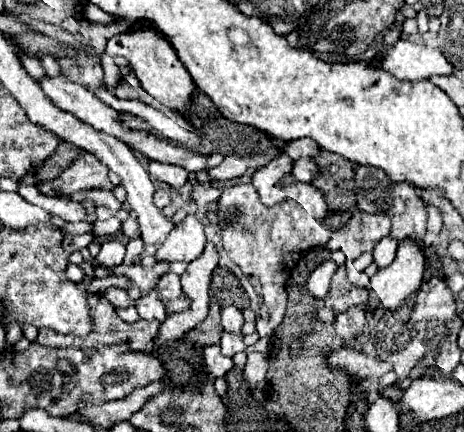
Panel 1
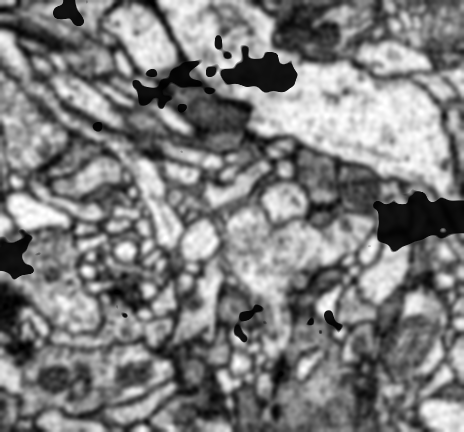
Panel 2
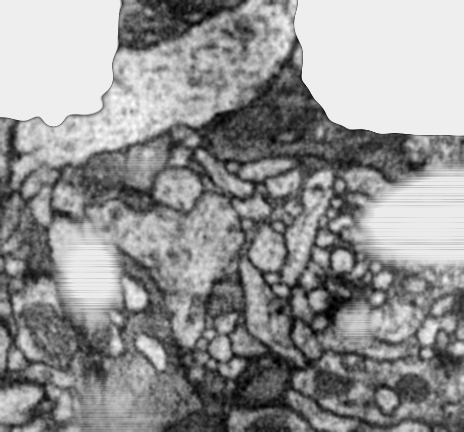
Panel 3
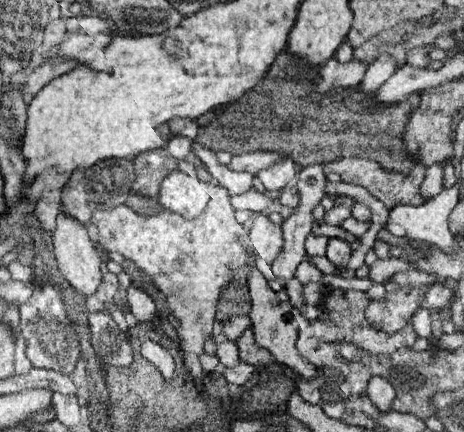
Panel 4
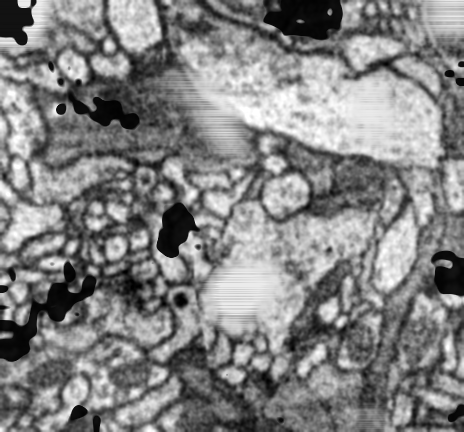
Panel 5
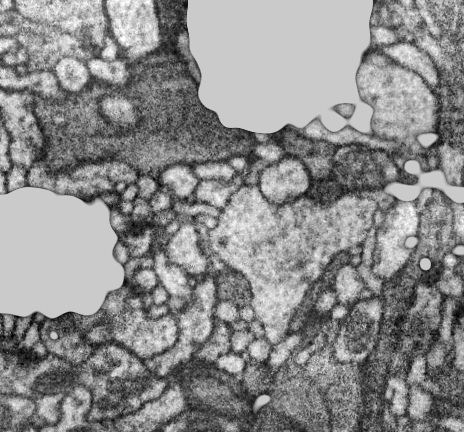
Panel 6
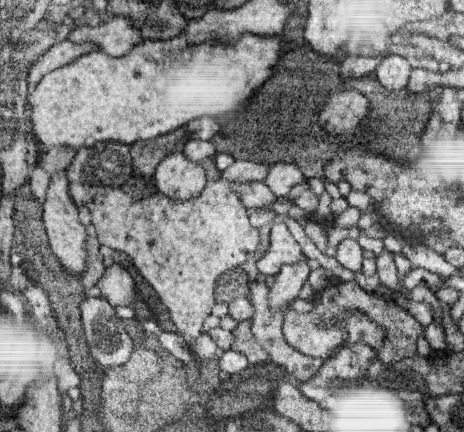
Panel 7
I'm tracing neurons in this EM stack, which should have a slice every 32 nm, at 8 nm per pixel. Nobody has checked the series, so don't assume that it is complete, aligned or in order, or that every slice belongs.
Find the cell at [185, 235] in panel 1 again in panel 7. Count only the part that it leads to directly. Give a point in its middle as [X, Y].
[284, 249]

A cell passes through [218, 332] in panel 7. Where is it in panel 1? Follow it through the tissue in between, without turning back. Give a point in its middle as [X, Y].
[230, 344]

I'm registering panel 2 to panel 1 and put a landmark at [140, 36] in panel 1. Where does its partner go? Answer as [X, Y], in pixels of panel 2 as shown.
[131, 14]

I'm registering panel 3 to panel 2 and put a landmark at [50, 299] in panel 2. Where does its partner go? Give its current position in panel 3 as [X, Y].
[416, 310]

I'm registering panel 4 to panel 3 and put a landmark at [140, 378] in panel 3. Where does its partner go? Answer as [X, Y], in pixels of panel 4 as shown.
[146, 386]

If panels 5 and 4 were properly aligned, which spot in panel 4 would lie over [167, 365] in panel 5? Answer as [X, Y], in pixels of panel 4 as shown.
[301, 383]

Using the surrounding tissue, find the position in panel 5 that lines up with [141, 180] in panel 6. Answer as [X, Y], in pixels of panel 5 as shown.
[140, 170]

